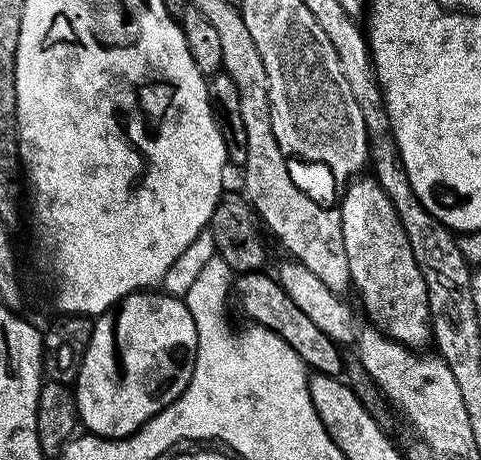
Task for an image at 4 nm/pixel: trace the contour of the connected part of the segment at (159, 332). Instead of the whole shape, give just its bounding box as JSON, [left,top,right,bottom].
[74,290,198,440]

